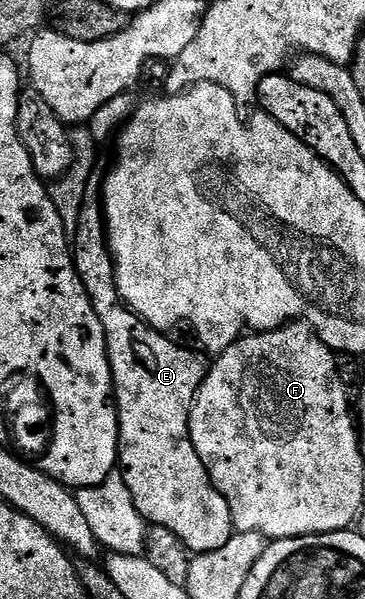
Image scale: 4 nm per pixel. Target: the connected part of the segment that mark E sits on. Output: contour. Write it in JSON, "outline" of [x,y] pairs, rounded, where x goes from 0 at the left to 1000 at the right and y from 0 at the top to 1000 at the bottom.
{"outline":[[[247,312],[236,319],[236,332],[225,339],[225,359],[214,359],[214,386],[208,394],[195,397],[192,407],[197,436],[225,466],[225,479],[236,479],[236,492],[290,559],[296,604],[307,614],[312,674],[318,694],[329,699],[323,788],[340,796],[345,813],[356,813],[367,846],[378,846],[378,853],[395,861],[405,876],[455,880],[455,886],[477,886],[477,893],[499,900],[518,923],[534,927],[597,920],[597,913],[619,913],[619,907],[641,888],[636,855],[625,845],[625,835],[586,813],[553,766],[542,766],[542,753],[532,753],[532,740],[521,733],[515,711],[526,674],[575,614],[573,591],[559,586],[534,589],[526,583],[501,583],[499,578],[479,576],[460,564],[468,561],[400,541],[332,499],[318,477],[307,426],[296,421],[279,322],[271,314]]]}

